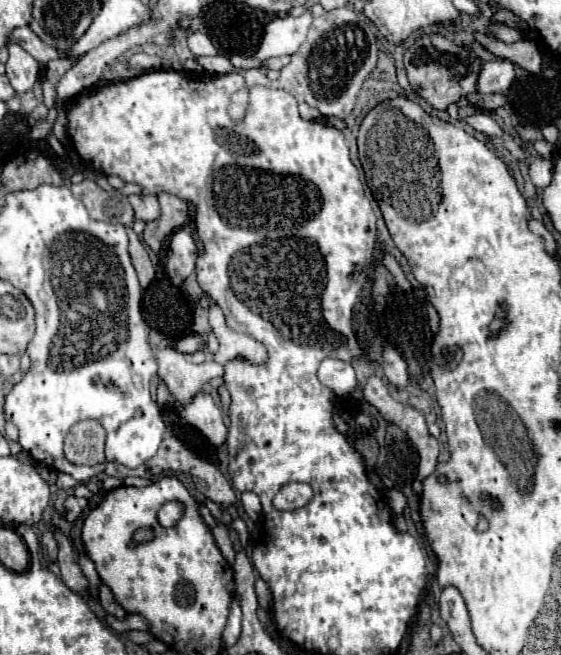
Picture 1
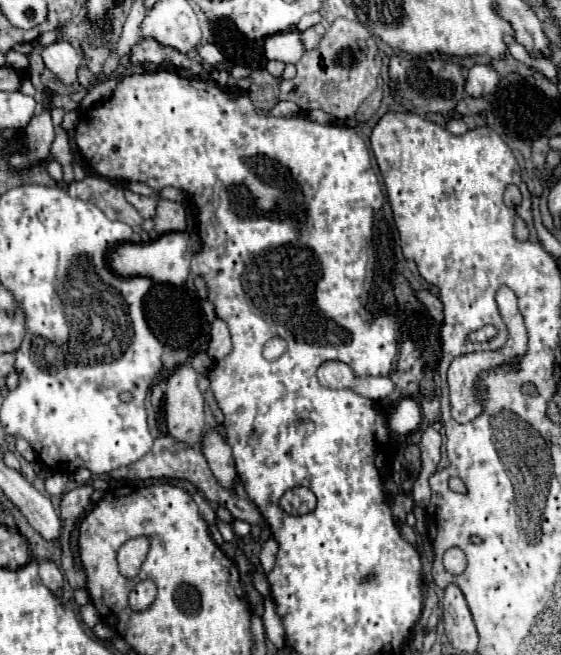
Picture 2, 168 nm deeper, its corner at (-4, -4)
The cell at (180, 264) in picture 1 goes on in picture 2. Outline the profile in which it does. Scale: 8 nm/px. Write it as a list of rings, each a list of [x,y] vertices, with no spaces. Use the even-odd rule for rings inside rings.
[[[186,231],[168,232],[150,244],[134,244],[126,242],[122,248],[114,248],[110,252],[110,268],[118,272],[118,276],[146,276],[156,282],[170,282],[182,286],[190,274],[190,250],[188,250],[189,234]]]

